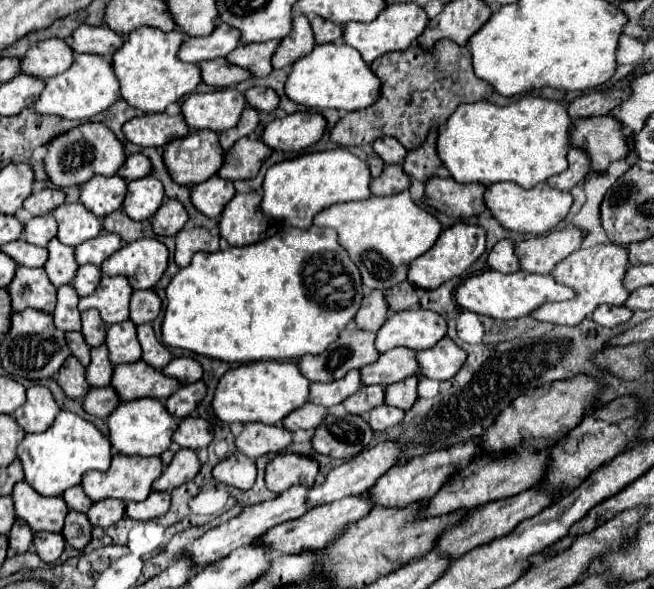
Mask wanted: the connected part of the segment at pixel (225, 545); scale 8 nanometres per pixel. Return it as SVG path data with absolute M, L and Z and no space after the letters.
M294 485L288 491L280 493L272 501L264 501L264 503L258 503L258 505L244 507L240 511L240 515L232 517L230 521L222 523L216 529L210 529L202 539L194 541L184 553L190 555L198 565L206 565L206 563L214 563L216 559L224 559L236 547L242 547L242 545L248 545L248 543L260 539L260 535L264 535L274 525L280 525L280 523L286 523L286 521L292 521L292 519L298 519L300 515L304 515L308 511L308 491L310 489L312 487L308 487L308 485Z

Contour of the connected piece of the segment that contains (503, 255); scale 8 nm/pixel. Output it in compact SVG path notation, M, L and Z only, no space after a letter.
M502 239L494 245L488 257L488 265L502 273L520 271L520 261L516 259L516 245L512 239Z

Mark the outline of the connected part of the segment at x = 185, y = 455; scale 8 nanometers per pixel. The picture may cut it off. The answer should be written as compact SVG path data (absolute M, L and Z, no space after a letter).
M180 449L172 463L164 469L164 477L156 479L156 483L152 485L156 491L172 491L180 485L184 485L186 481L194 479L200 473L200 459L196 455L194 449Z

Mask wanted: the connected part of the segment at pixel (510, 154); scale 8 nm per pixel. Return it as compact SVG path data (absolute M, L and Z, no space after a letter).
M522 97L512 105L494 105L488 101L478 101L470 105L460 105L448 123L440 129L438 135L438 155L442 163L448 167L450 175L458 183L496 183L496 181L514 181L524 189L534 187L536 183L546 181L548 177L564 171L568 167L568 151L570 151L570 131L574 123L566 111L566 107L558 101L550 101L544 97Z

